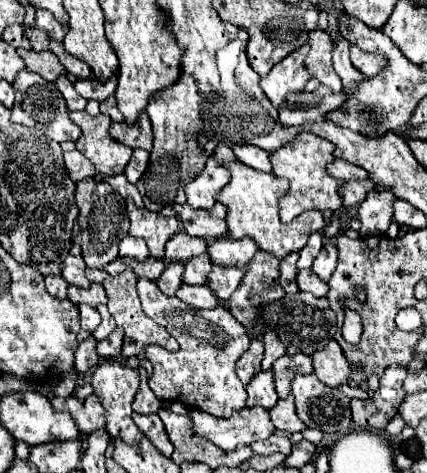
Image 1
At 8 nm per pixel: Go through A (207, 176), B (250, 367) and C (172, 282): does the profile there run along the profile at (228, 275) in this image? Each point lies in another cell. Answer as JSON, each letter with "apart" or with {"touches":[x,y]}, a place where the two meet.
{"A":"apart","B":"apart","C":"apart"}

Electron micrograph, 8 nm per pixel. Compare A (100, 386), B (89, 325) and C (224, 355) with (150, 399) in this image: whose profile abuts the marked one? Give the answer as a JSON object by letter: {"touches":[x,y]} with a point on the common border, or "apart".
{"A":{"touches":[137,391]},"B":"apart","C":{"touches":[152,390]}}

